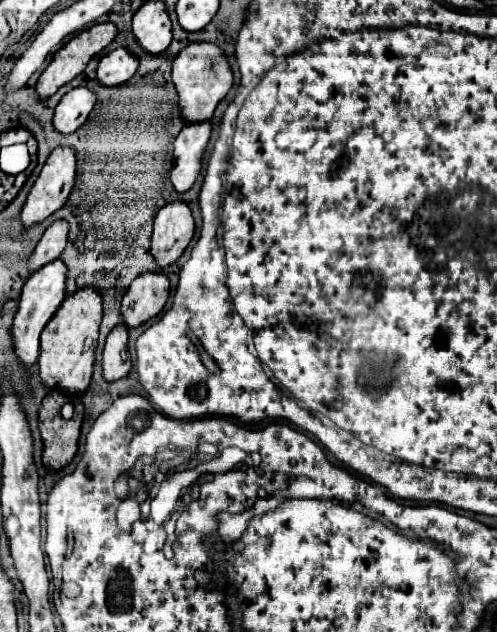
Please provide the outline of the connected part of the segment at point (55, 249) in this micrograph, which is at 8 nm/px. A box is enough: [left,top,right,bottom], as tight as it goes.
[28,221,68,275]

